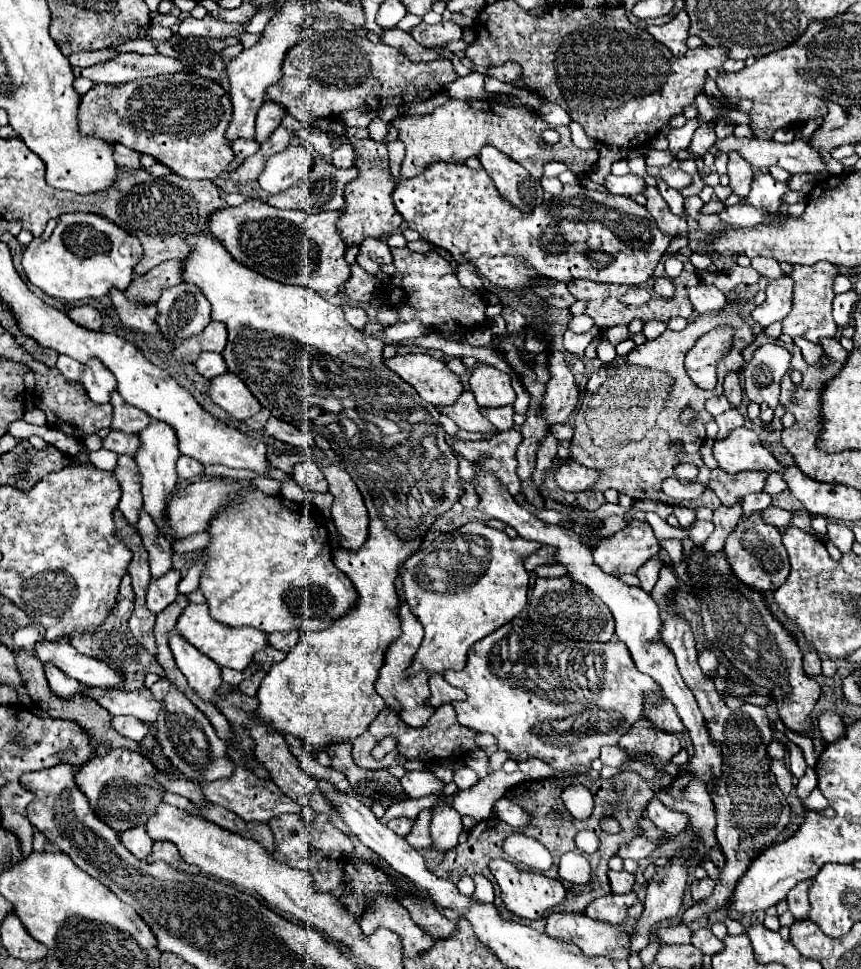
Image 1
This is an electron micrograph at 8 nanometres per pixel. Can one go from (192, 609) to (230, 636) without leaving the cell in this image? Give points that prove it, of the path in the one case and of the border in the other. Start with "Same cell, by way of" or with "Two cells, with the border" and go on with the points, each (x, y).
Same cell, by way of (222, 631), (229, 634)

